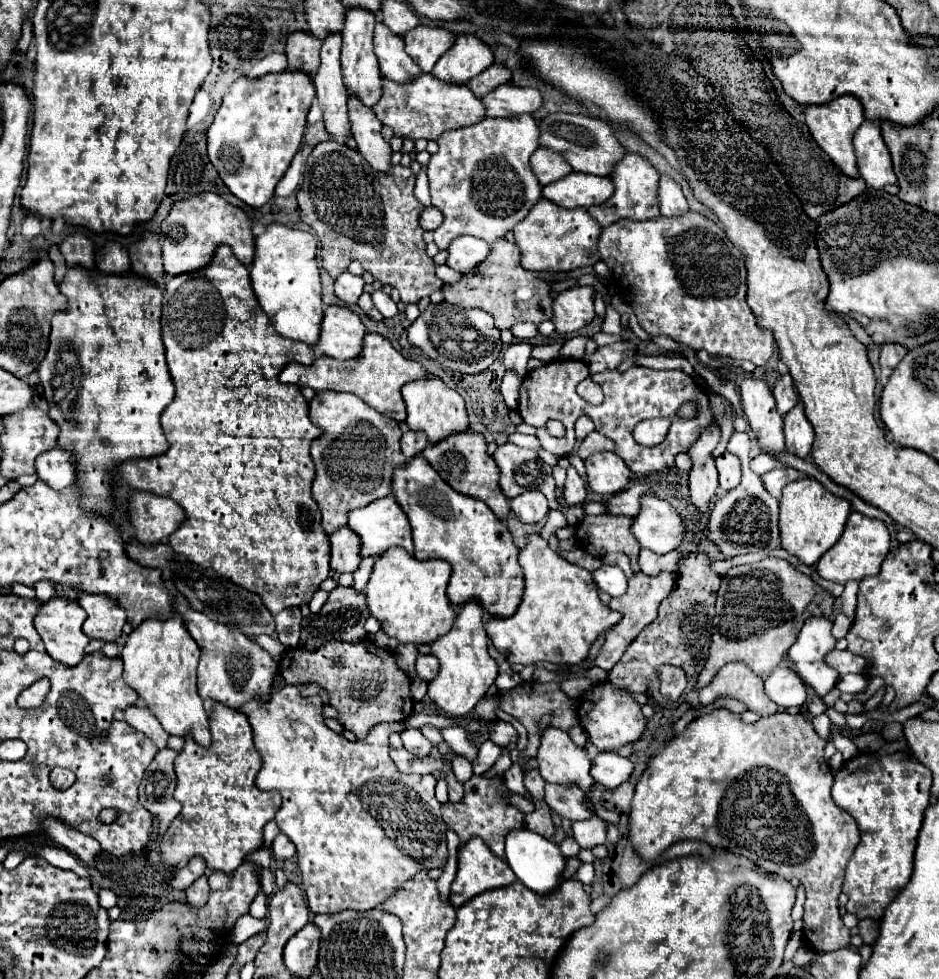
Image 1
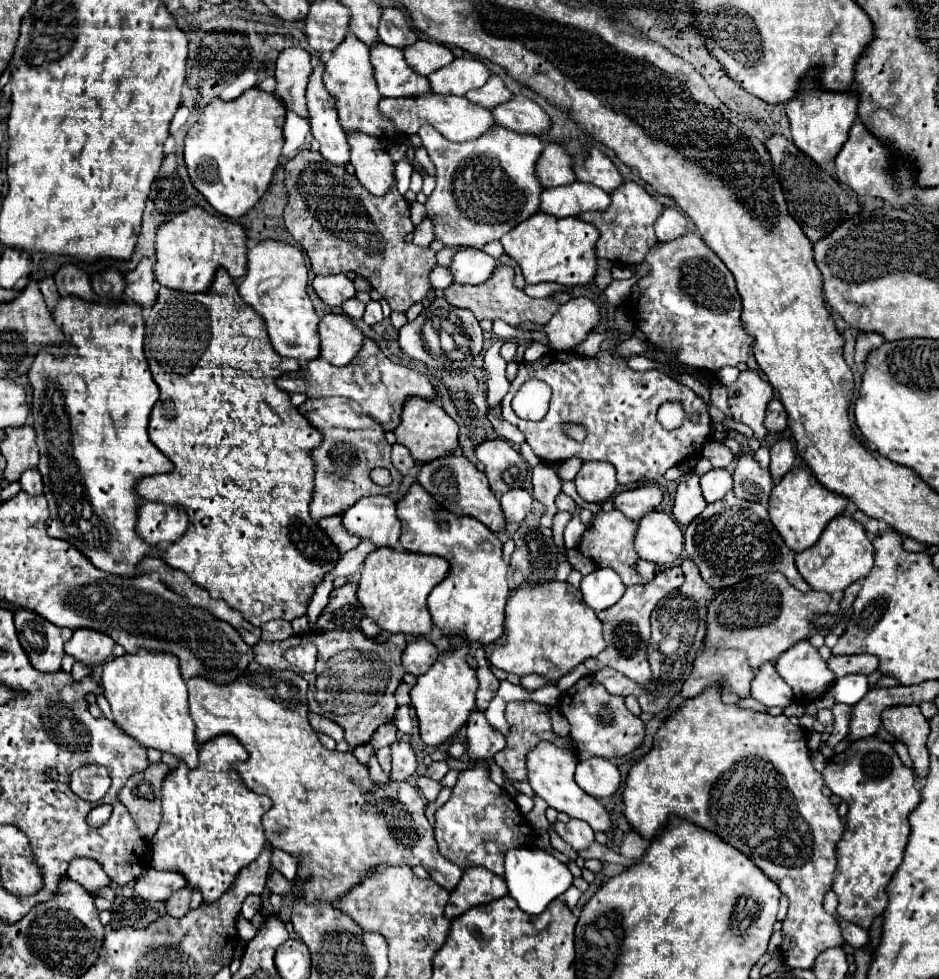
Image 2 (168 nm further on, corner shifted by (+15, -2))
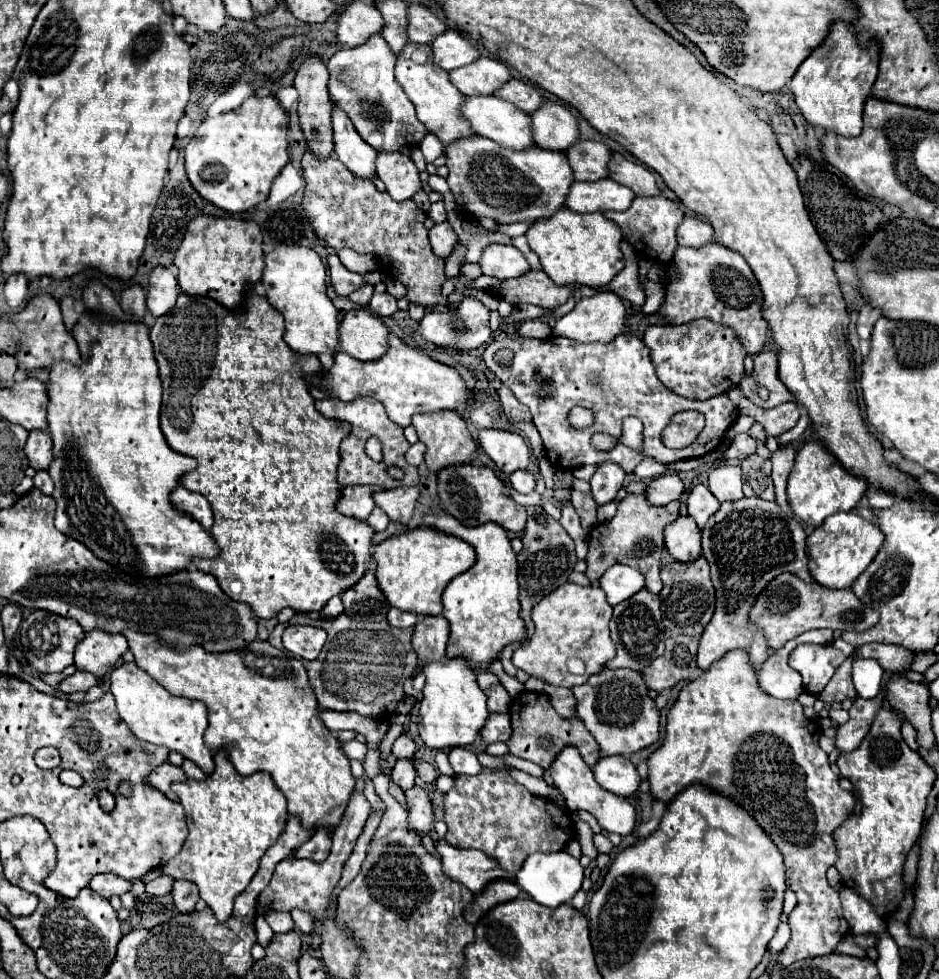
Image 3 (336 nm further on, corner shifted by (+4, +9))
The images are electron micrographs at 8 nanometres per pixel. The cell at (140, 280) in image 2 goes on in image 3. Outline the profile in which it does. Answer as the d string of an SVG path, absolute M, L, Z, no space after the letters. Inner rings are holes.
M156 268L150 274L148 286L148 310L154 318L168 314L176 306L176 298L180 294L178 282L168 268Z

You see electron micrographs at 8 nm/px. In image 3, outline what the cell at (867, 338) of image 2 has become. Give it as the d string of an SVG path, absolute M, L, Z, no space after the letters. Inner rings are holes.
M864 304L862 310L860 310L860 316L858 316L858 322L856 322L856 328L858 328L858 336L868 340L870 334L872 334L872 328L876 324L876 320L882 316L882 312L870 304Z

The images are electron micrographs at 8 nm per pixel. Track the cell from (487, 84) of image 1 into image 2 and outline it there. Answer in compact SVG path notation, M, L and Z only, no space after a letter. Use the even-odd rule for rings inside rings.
M491 75L489 81L487 81L483 87L469 91L465 97L467 97L471 103L477 103L477 105L481 105L481 107L485 107L485 109L493 109L493 107L509 101L511 93L509 93L509 89L505 87L505 83L501 81L501 77Z

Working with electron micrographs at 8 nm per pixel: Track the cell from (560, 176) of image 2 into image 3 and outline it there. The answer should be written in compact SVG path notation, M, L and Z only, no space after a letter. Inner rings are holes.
M584 140L572 146L572 150L566 152L568 162L574 170L576 180L602 180L608 178L608 164L612 160L612 150L608 150L602 142Z

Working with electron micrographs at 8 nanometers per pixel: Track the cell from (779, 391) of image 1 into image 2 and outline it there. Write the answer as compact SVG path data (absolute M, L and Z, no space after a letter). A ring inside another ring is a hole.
M777 397L767 407L765 427L769 429L769 433L777 433L777 431L783 431L787 427L787 413L783 409L783 403Z

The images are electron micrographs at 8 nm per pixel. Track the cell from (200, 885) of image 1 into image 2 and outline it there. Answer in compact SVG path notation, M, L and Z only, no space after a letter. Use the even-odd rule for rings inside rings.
M183 887L183 889L179 889L177 893L173 893L167 901L165 901L165 905L167 905L167 913L171 915L171 917L183 917L183 915L187 915L187 911L191 909L191 889L189 887Z

